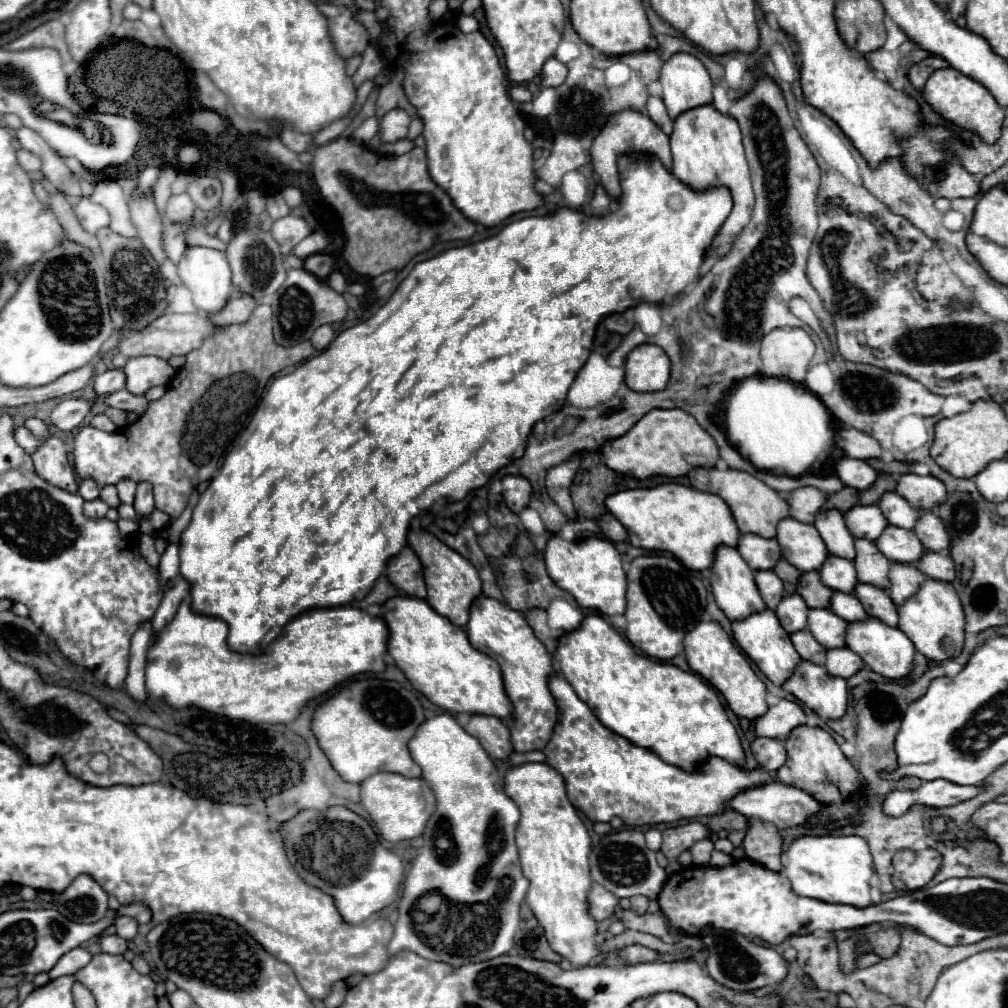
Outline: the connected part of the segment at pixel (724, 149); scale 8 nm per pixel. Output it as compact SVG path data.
M699 106L689 112L683 112L673 122L671 154L673 154L673 170L671 170L673 176L679 178L689 188L703 192L717 186L725 186L731 192L733 210L705 252L705 258L715 258L721 254L723 248L729 248L733 240L741 234L745 224L749 224L755 204L749 166L743 154L739 124L731 116L723 116L721 112L717 112L713 106Z

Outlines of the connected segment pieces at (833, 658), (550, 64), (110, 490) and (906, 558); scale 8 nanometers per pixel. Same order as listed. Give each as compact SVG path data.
M835 648L835 650L827 650L827 662L825 668L829 670L831 676L839 676L839 678L851 678L853 674L857 674L863 666L861 656L857 656L855 652L851 652L849 648Z
M549 58L541 72L541 84L543 86L561 86L567 78L567 66L559 62L557 58Z
M109 484L109 486L105 486L105 488L101 488L101 500L105 500L111 508L117 508L121 502L119 502L119 498L117 498L117 488L113 486L113 484Z
M887 526L875 544L891 562L901 564L915 564L925 554L925 548L917 534L913 530L897 526Z

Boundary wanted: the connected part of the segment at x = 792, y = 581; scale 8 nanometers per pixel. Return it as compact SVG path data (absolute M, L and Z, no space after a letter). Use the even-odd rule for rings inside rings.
M781 558L781 560L777 562L777 566L773 568L773 572L783 580L787 594L795 594L795 590L797 590L797 580L799 580L801 572L799 572L797 568L793 568L785 558Z

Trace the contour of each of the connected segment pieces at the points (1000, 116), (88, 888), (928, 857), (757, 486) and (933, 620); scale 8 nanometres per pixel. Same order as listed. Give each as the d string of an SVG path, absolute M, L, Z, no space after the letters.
M941 68L941 70L935 70L929 76L929 80L923 88L923 98L945 120L949 120L949 122L953 122L953 124L957 124L965 130L971 130L971 132L979 134L987 144L993 144L993 142L999 140L1003 120L1005 120L1005 112L997 104L997 100L991 96L991 92L983 84L979 84L977 80L957 72L955 68Z
M81 874L63 894L59 894L55 906L73 922L93 924L107 912L107 892L91 876Z
M921 850L921 852L905 852L911 854L913 858L905 858L901 860L901 852L897 854L897 858L893 858L893 866L897 872L897 878L905 884L907 890L917 890L923 888L925 884L929 884L933 880L933 876L937 874L937 870L941 868L941 854L937 850Z
M693 468L689 472L689 482L691 482L693 488L697 488L701 492L709 492L709 494L721 496L729 504L729 508L731 508L731 512L735 516L735 522L737 522L741 534L753 532L757 536L775 538L777 524L785 516L789 516L789 504L787 504L787 500L777 490L769 488L765 482L757 480L749 472L717 470L717 468Z
M933 578L925 580L919 592L899 606L899 630L903 630L915 644L917 652L929 660L941 662L947 658L957 658L965 640L965 614L955 588L949 582L939 582Z

